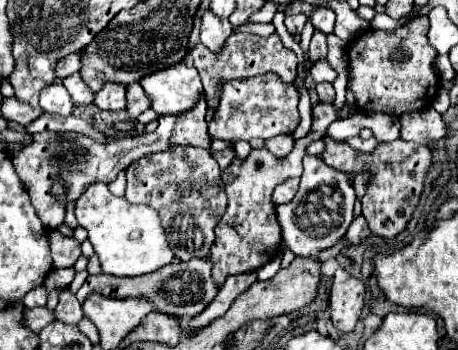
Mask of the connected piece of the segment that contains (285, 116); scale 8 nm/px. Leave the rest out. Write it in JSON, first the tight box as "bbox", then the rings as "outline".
{"bbox":[208,73,300,141],"outline":[[[266,73],[250,79],[238,79],[224,85],[224,93],[220,97],[220,105],[216,109],[216,117],[210,121],[208,131],[212,139],[228,139],[228,141],[250,141],[254,137],[270,139],[282,133],[294,133],[300,123],[298,113],[298,91],[292,83],[284,85],[278,75]]]}

